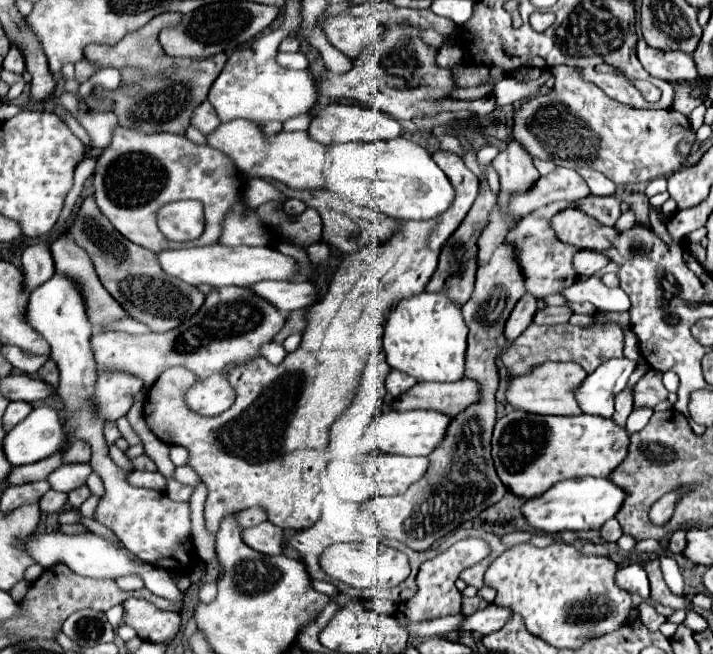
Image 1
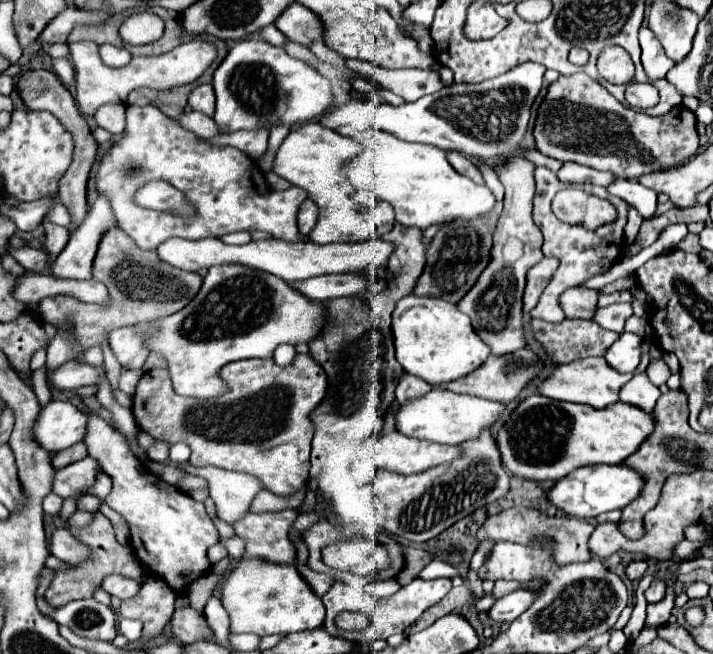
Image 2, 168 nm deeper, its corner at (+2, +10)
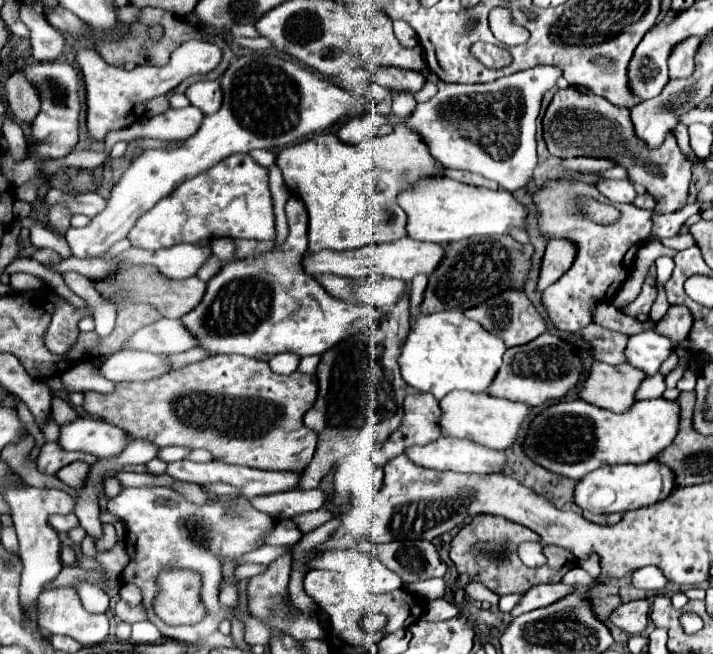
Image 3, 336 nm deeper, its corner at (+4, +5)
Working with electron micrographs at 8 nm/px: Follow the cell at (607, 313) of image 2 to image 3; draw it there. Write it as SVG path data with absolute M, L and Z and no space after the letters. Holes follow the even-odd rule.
M644 283L642 293L636 297L636 301L634 301L632 305L628 305L628 309L624 309L624 313L626 313L626 315L634 315L634 317L636 317L636 315L642 315L642 313L648 315L654 301L656 301L656 287Z

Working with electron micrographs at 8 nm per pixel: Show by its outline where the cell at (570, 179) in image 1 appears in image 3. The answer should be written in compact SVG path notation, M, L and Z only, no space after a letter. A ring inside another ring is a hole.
M602 181L600 183L600 193L610 199L610 201L618 201L618 203L632 203L636 197L636 189L630 181Z

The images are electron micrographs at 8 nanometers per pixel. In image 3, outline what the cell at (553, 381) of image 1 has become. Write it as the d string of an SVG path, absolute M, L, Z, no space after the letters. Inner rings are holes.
M594 363L590 375L580 385L580 397L592 405L624 413L636 403L636 391L646 377L642 369L628 363Z

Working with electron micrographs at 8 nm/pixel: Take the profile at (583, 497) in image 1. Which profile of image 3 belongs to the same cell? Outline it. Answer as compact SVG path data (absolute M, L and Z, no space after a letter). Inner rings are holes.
M648 461L642 465L606 465L606 469L596 469L588 473L576 485L576 505L592 513L624 513L630 509L640 509L664 501L676 489L676 475L670 467L660 461Z

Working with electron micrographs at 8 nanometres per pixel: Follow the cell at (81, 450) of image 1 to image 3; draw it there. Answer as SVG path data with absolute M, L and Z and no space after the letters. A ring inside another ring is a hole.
M76 461L76 463L70 463L70 465L62 467L56 475L58 475L58 479L64 481L66 485L70 485L70 487L74 487L74 489L80 489L82 483L84 483L84 479L86 479L86 475L88 475L88 471L90 471L90 465L88 465L88 463Z

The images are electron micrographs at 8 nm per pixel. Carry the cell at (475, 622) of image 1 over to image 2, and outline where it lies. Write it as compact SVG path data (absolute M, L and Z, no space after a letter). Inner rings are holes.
M514 590L496 600L496 604L488 610L488 618L492 622L512 622L516 620L528 606L532 604L532 592Z

